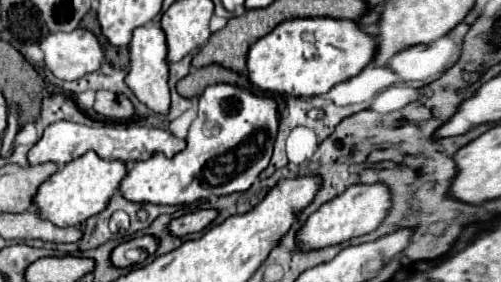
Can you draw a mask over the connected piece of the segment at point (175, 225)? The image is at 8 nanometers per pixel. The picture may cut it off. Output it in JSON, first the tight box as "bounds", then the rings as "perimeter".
{"bounds":[167,209,217,237],"perimeter":[[[199,209],[195,213],[187,213],[187,215],[179,217],[179,219],[171,219],[167,229],[169,229],[169,233],[173,237],[185,237],[189,233],[203,231],[215,217],[217,217],[215,209]]]}

